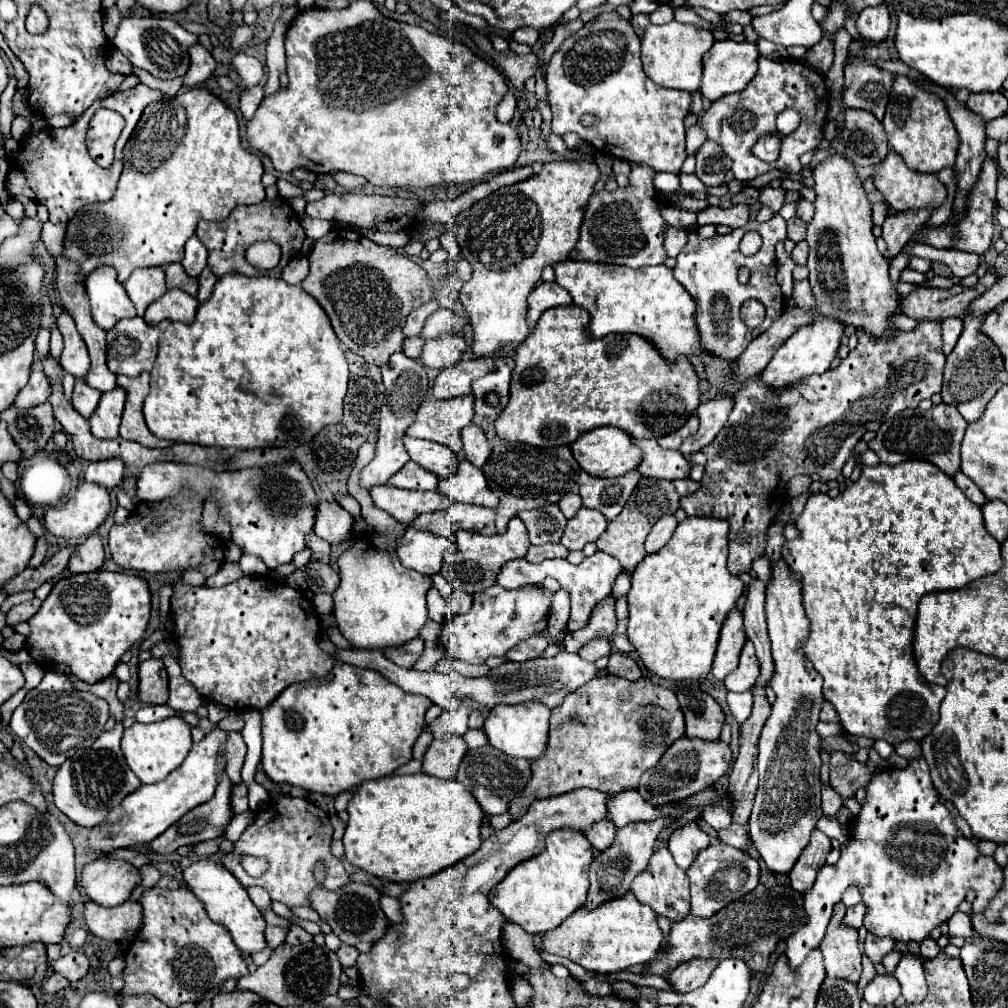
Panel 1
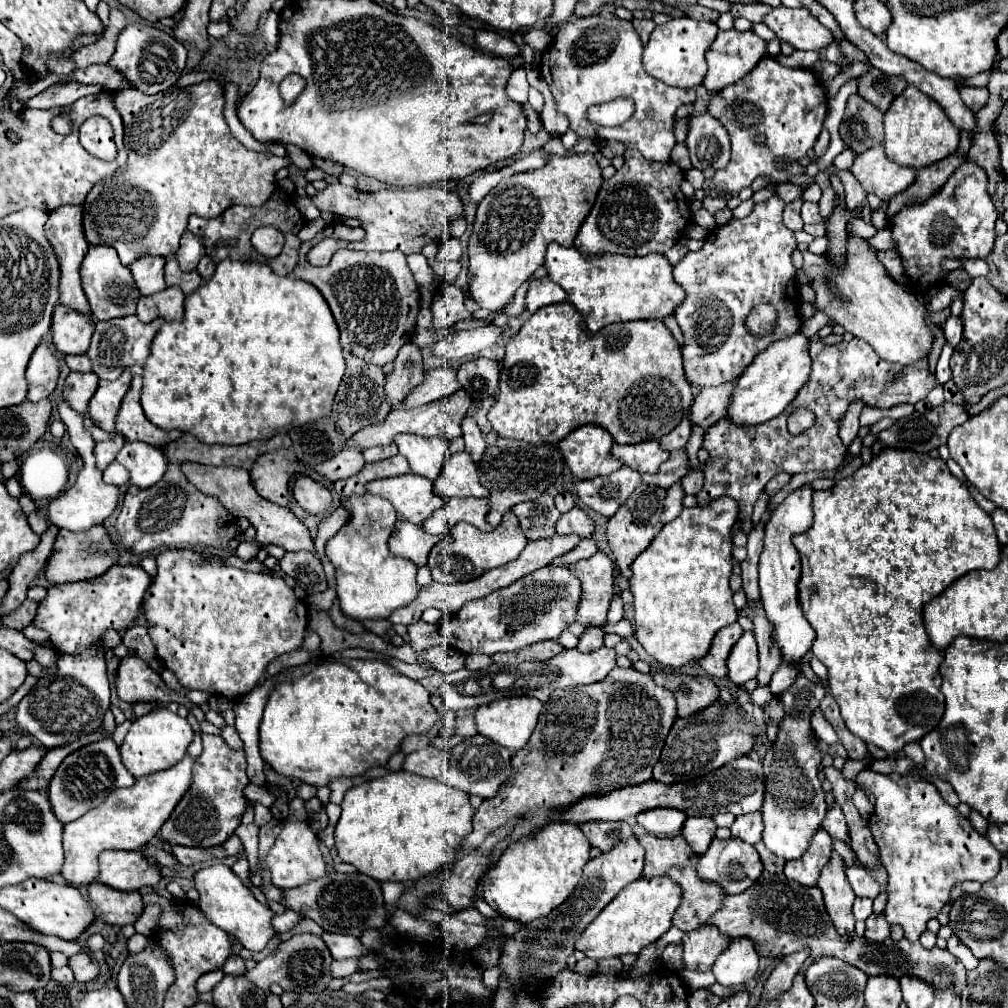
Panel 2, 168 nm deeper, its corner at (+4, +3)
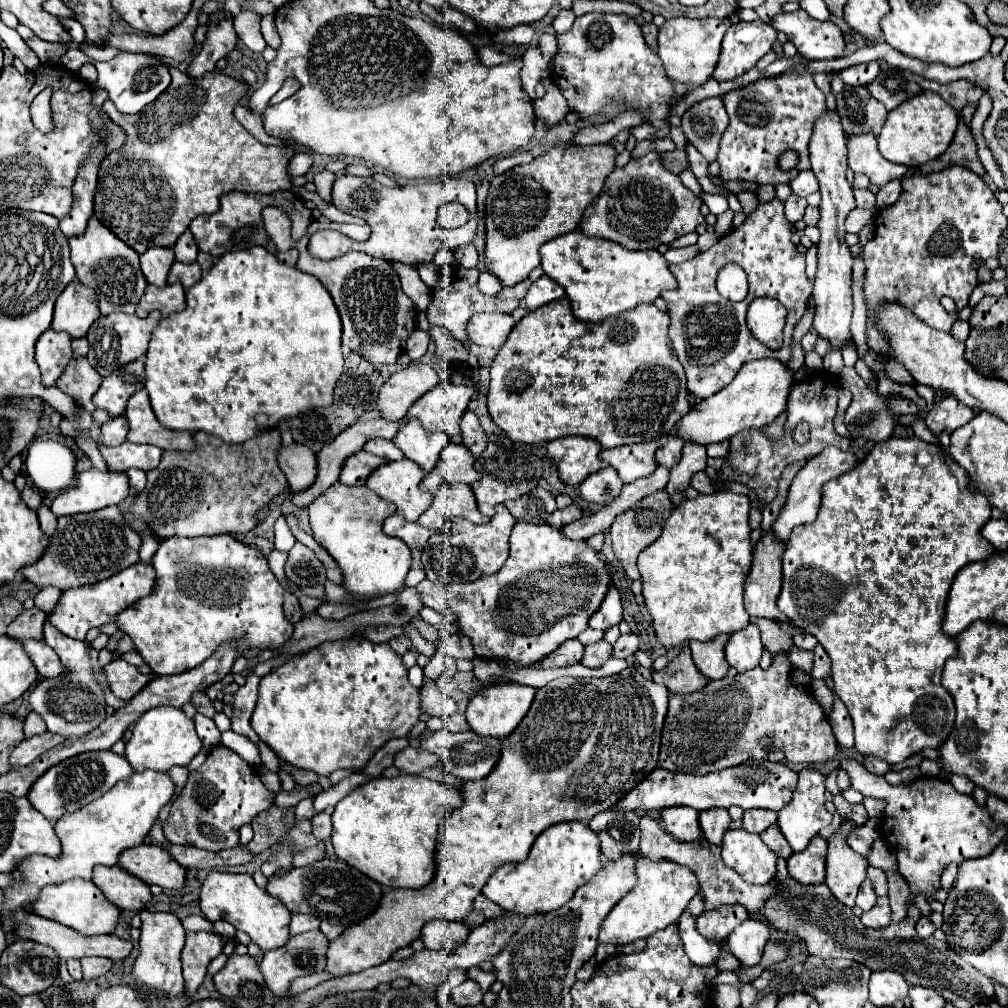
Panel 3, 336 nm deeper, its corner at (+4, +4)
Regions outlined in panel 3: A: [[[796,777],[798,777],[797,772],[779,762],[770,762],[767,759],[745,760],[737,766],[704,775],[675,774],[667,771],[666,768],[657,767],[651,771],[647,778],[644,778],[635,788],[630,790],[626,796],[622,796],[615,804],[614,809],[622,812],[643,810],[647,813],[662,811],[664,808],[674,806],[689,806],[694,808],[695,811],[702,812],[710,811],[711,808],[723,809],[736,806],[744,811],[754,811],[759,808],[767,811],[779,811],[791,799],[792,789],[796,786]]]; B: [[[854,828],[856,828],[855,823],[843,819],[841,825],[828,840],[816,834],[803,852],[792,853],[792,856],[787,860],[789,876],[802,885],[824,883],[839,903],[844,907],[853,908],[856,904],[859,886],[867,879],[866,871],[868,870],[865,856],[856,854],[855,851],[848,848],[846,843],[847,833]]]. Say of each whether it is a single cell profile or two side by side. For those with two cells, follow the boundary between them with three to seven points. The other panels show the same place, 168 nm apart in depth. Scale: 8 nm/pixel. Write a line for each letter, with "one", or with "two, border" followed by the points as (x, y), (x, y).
A: one
B: two, border (828, 840), (825, 853), (824, 882)

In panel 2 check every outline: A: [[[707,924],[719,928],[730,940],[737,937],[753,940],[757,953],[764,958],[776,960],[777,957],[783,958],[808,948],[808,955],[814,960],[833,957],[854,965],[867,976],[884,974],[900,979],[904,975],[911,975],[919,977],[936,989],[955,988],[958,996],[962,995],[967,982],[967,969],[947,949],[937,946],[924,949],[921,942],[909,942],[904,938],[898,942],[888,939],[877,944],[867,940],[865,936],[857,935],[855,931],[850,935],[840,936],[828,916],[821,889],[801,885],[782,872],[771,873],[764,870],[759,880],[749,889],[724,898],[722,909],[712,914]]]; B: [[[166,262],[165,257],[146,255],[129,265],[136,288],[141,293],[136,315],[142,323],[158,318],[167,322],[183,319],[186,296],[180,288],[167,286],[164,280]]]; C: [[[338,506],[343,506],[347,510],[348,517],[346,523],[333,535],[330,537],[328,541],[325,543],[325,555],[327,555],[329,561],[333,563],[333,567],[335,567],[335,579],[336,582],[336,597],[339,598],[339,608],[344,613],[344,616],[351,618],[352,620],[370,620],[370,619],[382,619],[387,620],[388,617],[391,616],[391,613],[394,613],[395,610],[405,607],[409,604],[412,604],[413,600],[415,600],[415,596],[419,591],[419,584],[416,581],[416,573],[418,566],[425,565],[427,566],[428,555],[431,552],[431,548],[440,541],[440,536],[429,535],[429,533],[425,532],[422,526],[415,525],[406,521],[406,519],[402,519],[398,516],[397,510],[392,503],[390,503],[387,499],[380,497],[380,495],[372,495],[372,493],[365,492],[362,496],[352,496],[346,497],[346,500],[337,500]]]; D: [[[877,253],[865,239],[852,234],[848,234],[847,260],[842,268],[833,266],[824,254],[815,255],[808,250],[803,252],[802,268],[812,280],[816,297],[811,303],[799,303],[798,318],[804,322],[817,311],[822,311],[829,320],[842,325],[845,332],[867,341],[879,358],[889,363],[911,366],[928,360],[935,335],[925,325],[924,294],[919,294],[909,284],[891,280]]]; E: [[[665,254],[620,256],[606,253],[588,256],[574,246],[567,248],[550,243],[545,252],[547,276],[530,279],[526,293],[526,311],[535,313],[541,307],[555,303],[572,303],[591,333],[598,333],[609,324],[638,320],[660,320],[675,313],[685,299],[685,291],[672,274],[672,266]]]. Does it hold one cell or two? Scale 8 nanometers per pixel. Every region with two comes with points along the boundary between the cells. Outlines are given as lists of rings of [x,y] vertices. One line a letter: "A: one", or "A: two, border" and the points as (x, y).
A: one
B: two, border (167, 287), (150, 295), (141, 296)
C: two, border (399, 517), (388, 536), (388, 549), (392, 554), (405, 556), (417, 566)
D: one
E: two, border (547, 276), (564, 291), (566, 299)

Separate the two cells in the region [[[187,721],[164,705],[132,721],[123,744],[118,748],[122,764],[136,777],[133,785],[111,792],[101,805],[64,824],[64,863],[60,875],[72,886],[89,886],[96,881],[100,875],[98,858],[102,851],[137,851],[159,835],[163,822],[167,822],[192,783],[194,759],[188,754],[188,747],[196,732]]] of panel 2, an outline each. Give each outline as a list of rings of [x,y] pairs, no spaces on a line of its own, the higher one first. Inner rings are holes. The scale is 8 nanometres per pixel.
[[[159,705],[154,711],[135,719],[123,744],[118,746],[122,764],[136,778],[173,767],[188,754],[188,747],[196,736],[196,732],[187,721],[187,718],[180,717],[164,705]]]
[[[189,754],[171,768],[136,778],[133,785],[111,792],[87,814],[64,824],[64,863],[60,875],[74,887],[89,886],[100,875],[99,855],[105,850],[137,851],[159,835],[174,807],[192,783],[194,759]]]

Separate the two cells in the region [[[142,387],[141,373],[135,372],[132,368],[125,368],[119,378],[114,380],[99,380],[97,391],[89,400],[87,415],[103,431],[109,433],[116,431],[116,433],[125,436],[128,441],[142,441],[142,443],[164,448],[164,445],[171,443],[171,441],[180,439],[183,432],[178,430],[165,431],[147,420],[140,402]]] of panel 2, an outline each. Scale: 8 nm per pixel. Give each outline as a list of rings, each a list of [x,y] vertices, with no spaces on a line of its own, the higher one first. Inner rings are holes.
[[[125,368],[119,378],[114,380],[99,380],[97,391],[88,405],[88,416],[96,423],[96,426],[111,433],[116,431],[116,417],[121,407],[121,402],[134,377],[135,371],[132,368]]]
[[[135,372],[131,388],[121,402],[116,417],[116,433],[125,436],[128,441],[142,441],[142,443],[164,448],[164,445],[171,443],[171,441],[180,439],[183,432],[165,431],[147,420],[140,402],[142,387],[141,373]]]

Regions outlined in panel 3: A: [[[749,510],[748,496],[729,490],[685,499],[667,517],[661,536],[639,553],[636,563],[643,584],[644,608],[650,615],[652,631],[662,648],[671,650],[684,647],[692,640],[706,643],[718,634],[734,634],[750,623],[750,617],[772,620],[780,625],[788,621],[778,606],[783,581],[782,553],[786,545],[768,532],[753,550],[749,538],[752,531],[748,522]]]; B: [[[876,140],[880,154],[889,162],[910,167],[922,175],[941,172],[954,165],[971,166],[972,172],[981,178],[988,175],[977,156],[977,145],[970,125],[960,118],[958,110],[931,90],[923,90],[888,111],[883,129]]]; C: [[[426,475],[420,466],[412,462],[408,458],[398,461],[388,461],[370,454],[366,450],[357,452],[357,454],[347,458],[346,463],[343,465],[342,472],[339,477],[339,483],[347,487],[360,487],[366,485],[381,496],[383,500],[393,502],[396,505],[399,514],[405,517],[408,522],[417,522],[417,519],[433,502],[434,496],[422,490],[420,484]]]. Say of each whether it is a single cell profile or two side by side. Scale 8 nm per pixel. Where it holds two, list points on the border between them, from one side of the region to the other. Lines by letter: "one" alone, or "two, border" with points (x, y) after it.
A: two, border (753, 550), (751, 552), (750, 567), (743, 582), (743, 606), (749, 617)
B: two, border (960, 118), (953, 138), (946, 150), (936, 158), (923, 163), (916, 171)
C: two, border (387, 460), (365, 480), (366, 484)

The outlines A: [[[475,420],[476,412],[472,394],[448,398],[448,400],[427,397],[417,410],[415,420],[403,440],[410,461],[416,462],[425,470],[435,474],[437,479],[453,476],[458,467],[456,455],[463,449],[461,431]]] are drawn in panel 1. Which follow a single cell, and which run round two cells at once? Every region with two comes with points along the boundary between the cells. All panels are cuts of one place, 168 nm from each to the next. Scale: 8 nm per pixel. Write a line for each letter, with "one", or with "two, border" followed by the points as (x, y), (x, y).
A: two, border (406, 435), (443, 443), (455, 455)

